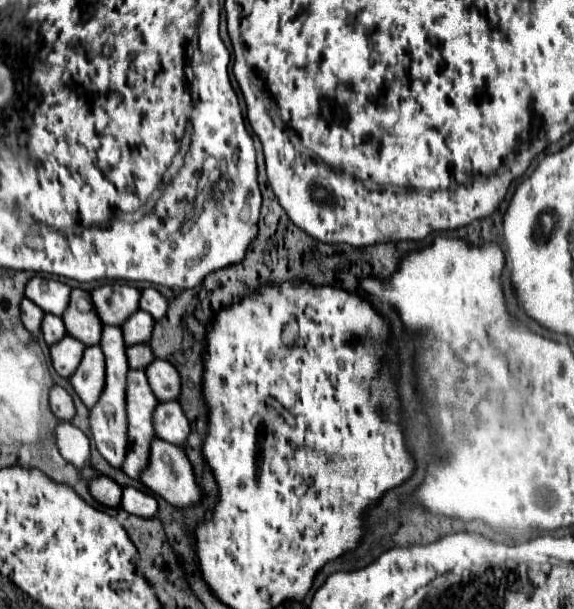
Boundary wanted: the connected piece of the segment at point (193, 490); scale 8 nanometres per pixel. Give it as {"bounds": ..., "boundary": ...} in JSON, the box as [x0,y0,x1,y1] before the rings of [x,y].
{"bounds":[140,438,204,508],"boundary":[[[156,438],[152,442],[152,454],[150,454],[150,466],[142,472],[140,480],[154,490],[156,494],[160,494],[164,500],[168,500],[172,506],[178,508],[186,508],[186,506],[196,506],[200,504],[200,500],[204,498],[204,490],[202,486],[196,482],[194,476],[194,468],[190,458],[186,456],[182,446],[170,444],[170,442],[162,442],[160,438]]]}

